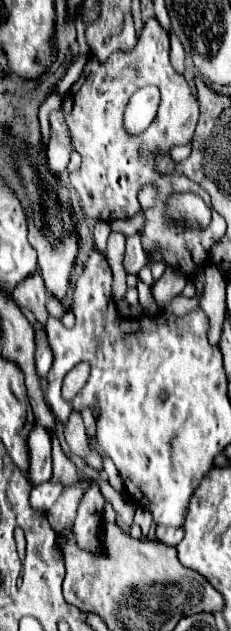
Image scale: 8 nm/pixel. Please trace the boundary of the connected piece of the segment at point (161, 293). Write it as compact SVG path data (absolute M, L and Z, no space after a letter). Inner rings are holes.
M166 269L164 275L162 275L162 279L156 281L154 287L152 287L154 289L154 299L158 301L160 307L164 307L174 295L182 293L184 285L186 285L186 277L184 275L178 277L174 269Z

